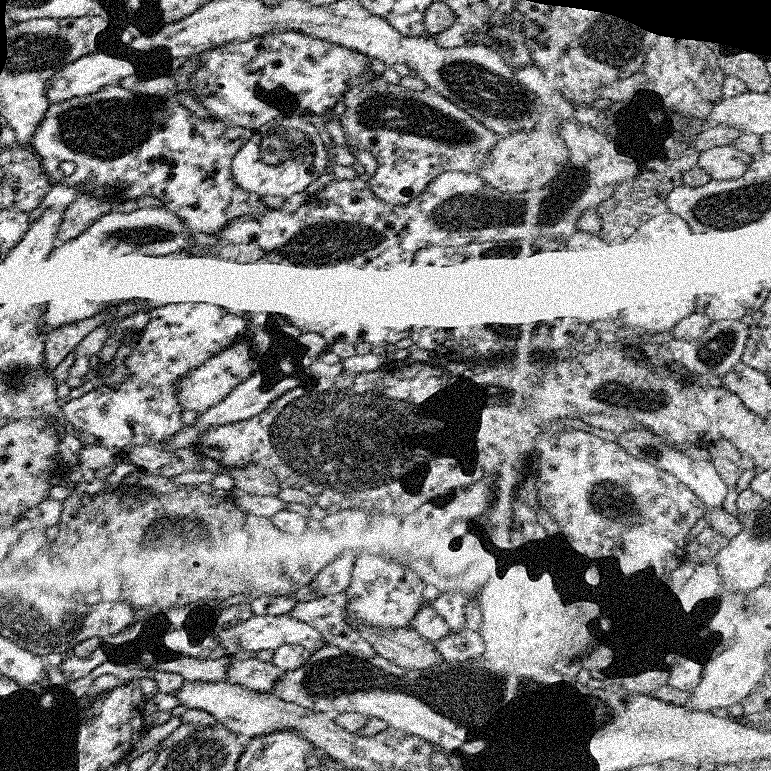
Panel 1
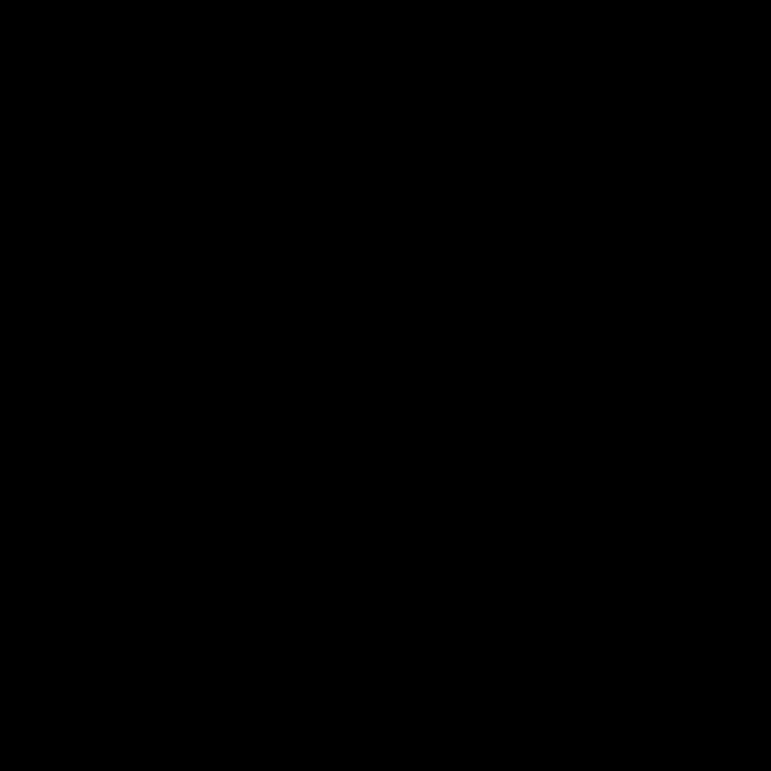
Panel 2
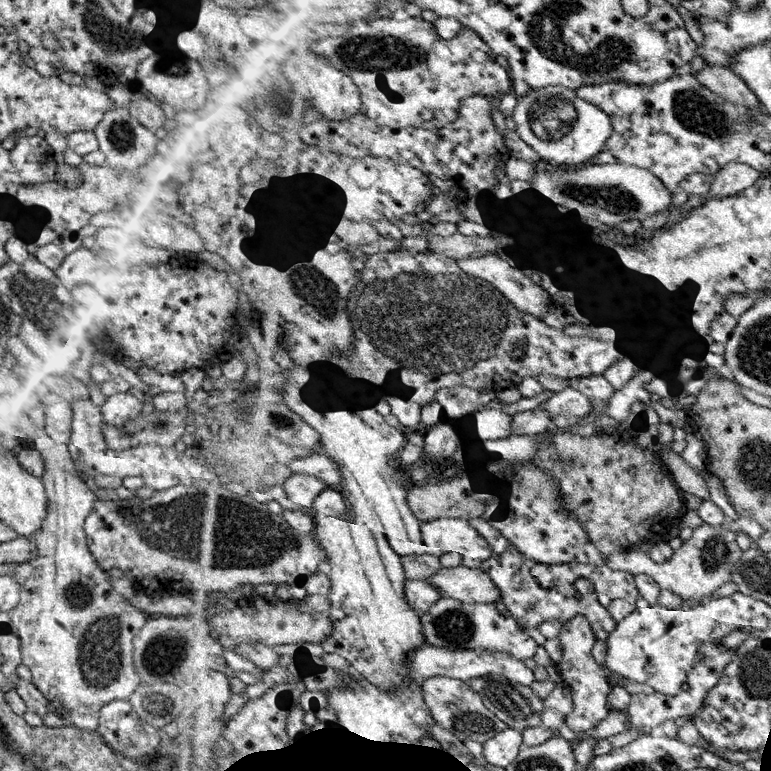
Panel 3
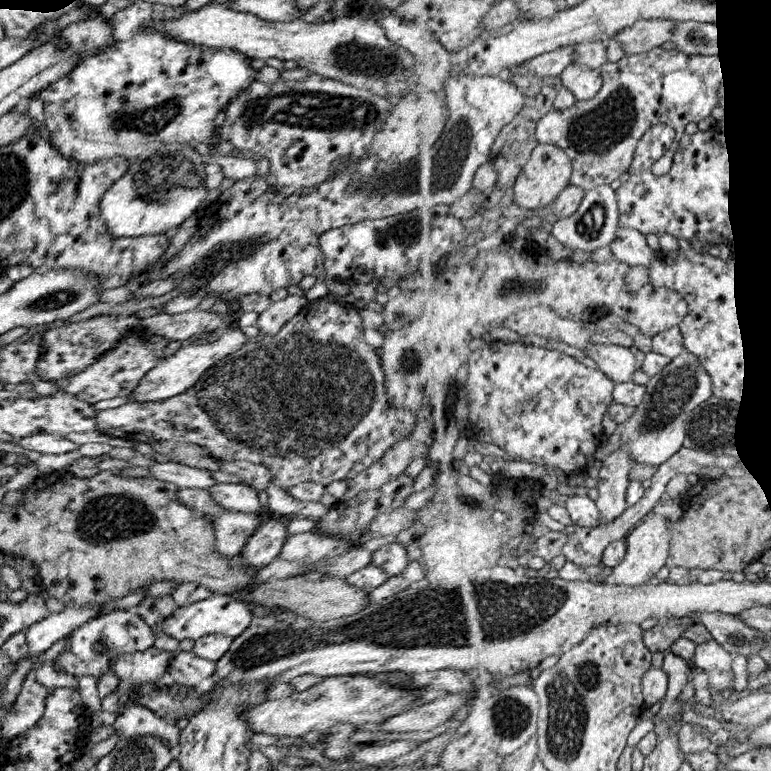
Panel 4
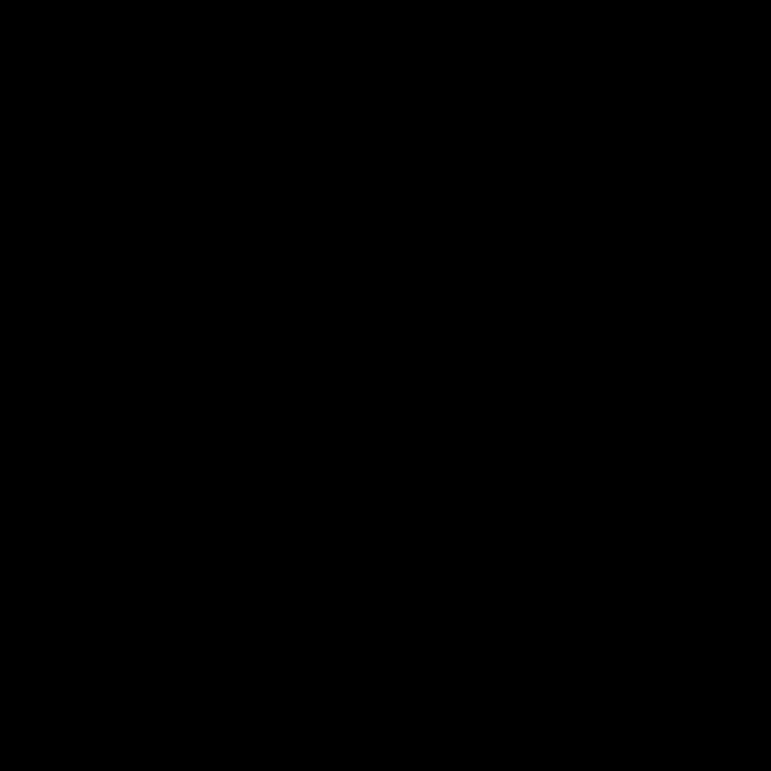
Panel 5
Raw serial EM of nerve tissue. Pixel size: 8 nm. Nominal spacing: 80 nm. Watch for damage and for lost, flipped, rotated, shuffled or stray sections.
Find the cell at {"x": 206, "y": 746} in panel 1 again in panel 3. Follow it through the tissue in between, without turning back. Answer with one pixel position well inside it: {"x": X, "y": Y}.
{"x": 516, "y": 705}

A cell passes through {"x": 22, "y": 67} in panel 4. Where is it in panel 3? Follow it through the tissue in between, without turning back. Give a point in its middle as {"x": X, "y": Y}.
{"x": 768, "y": 70}

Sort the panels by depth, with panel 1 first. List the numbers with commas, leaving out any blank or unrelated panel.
1, 4, 3

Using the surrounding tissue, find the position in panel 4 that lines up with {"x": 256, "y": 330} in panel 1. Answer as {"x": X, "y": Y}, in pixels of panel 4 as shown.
{"x": 156, "y": 323}

